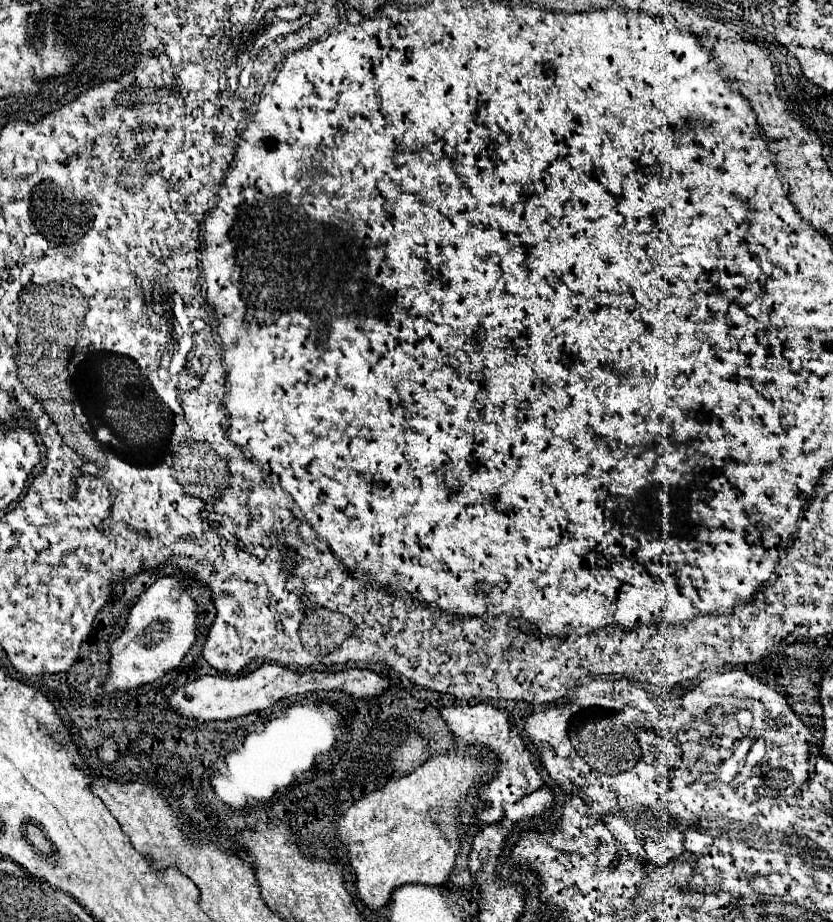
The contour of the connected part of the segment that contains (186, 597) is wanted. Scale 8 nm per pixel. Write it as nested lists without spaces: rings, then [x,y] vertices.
[[[165,576],[151,584],[135,602],[123,632],[111,644],[109,674],[103,682],[105,694],[135,690],[177,668],[195,642],[195,610],[197,604],[193,602],[183,580]]]

